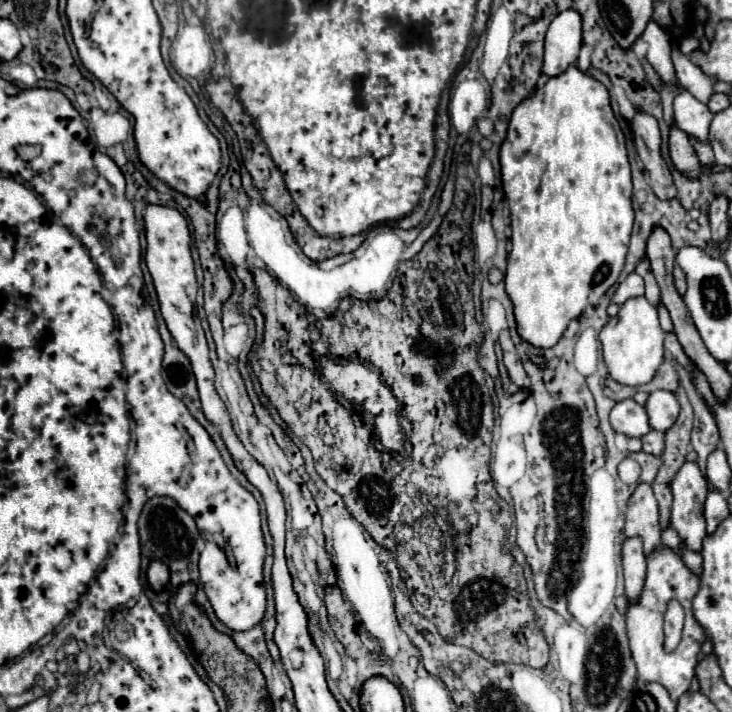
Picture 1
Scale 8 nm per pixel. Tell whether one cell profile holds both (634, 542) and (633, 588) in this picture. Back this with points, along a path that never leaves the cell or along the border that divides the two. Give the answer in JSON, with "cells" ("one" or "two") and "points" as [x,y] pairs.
{"cells":"one","points":[[629,556]]}

